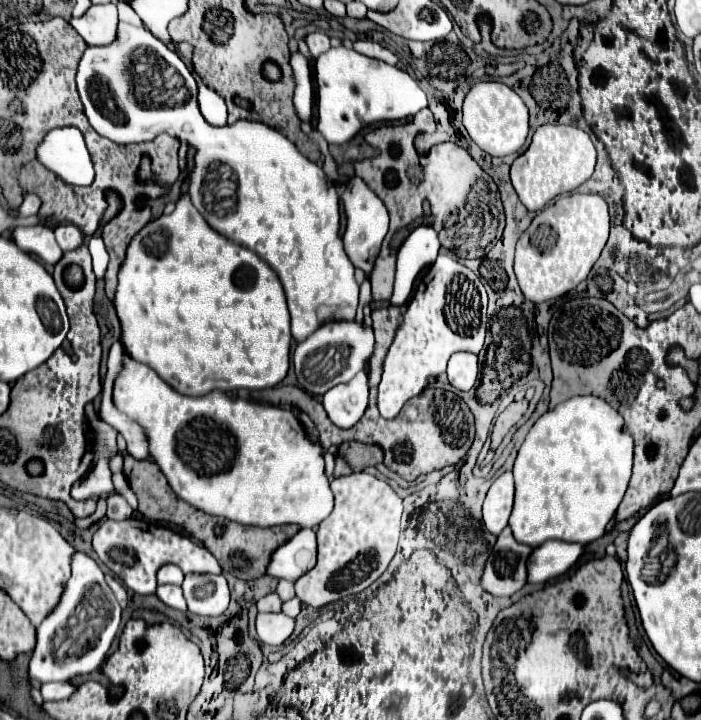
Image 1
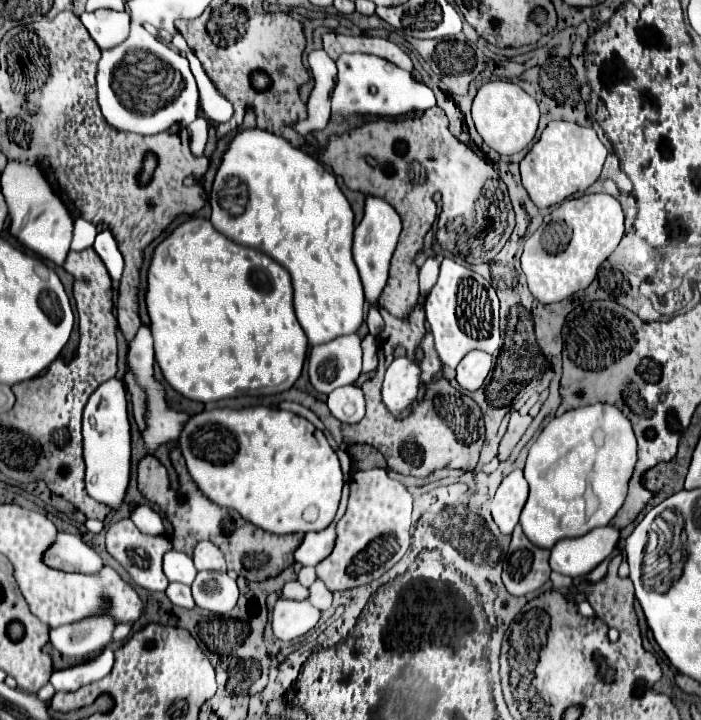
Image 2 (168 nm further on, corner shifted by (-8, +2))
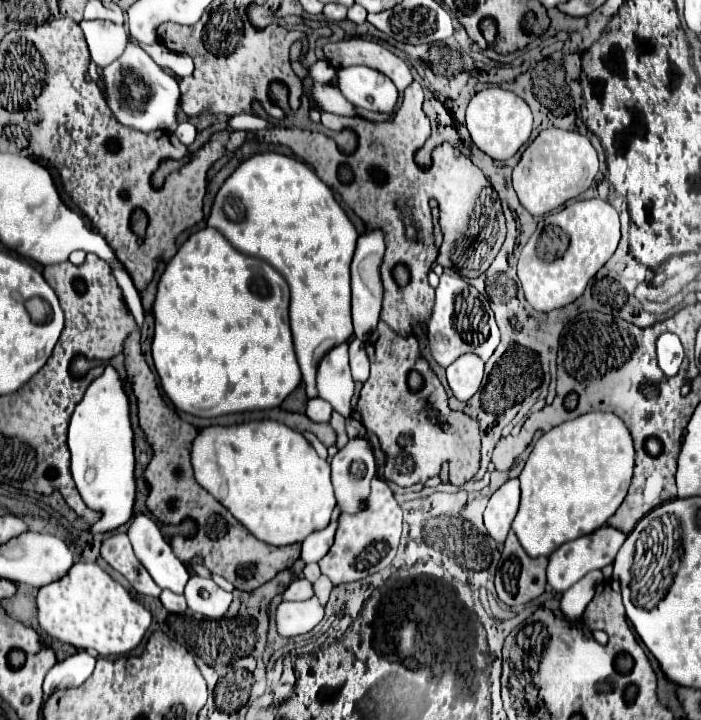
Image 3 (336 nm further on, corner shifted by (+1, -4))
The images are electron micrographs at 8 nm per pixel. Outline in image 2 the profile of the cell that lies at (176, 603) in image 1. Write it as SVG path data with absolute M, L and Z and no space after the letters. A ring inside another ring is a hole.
M171 582L171 584L167 586L165 594L169 596L169 600L171 600L175 606L181 606L181 608L193 608L193 606L195 606L193 596L191 596L191 588L185 586L185 584Z

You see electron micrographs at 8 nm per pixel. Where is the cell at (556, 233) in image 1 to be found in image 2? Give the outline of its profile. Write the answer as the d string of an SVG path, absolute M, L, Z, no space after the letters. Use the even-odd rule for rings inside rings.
M591 194L583 198L569 198L551 214L545 216L543 226L525 242L521 268L527 276L531 294L541 304L555 304L579 290L585 290L597 276L599 266L619 246L623 238L625 214L621 204L609 194Z

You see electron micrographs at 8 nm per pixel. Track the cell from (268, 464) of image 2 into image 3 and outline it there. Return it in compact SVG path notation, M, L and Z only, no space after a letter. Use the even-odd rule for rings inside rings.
M254 420L234 426L206 426L198 430L190 446L190 464L196 482L208 490L234 518L262 542L272 546L302 542L308 534L326 528L336 506L330 482L330 464L316 454L310 442L296 430L276 420Z

